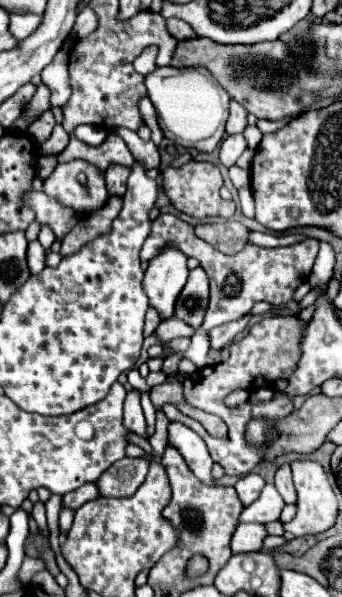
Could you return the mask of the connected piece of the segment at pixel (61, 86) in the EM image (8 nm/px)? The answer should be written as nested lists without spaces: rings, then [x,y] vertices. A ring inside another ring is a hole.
[[[64,49],[52,59],[52,63],[42,71],[42,81],[52,91],[50,107],[62,107],[70,99],[70,85],[68,85],[68,53]]]

